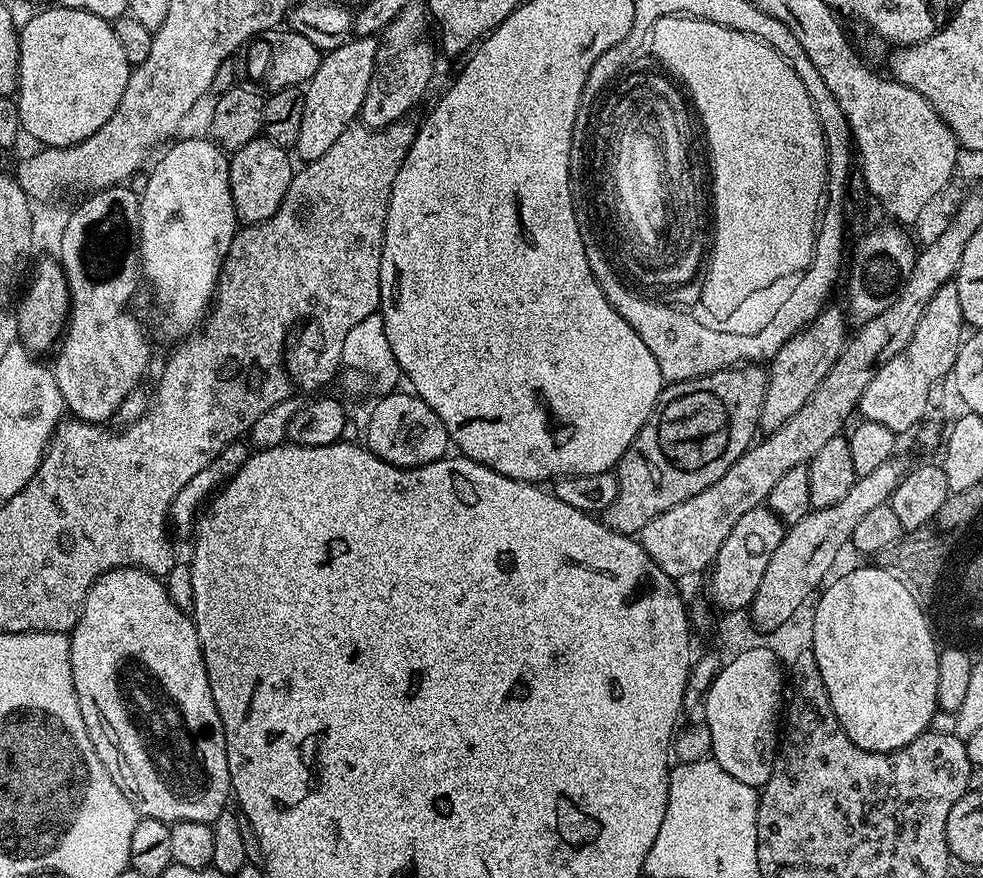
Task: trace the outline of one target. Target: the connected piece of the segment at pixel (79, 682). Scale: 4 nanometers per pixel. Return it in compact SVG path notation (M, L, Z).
M115 568L102 574L90 586L84 604L80 608L80 621L72 627L68 641L70 642L70 670L74 674L74 694L78 698L78 710L82 710L82 722L86 722L90 742L94 742L94 750L98 750L98 758L102 758L102 766L110 770L110 778L114 778L114 782L126 794L126 798L134 805L137 813L141 817L149 816L155 820L161 820L163 824L169 826L178 822L214 823L218 814L222 814L229 807L232 796L224 727L218 710L214 706L214 698L210 694L206 662L198 642L196 623L193 622L189 613L174 606L170 594L164 589L164 580L152 575L144 568Z

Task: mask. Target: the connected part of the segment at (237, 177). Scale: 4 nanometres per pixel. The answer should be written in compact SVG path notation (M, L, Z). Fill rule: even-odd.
M257 138L246 142L228 161L230 174L230 194L234 198L236 219L241 225L257 224L274 214L286 198L286 190L294 175L293 157L289 149L280 148L273 140ZM290 156L290 157L288 157Z

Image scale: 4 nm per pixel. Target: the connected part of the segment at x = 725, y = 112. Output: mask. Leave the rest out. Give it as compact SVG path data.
M663 16L658 18L658 22L654 22L652 27L651 48L653 54L669 68L667 71L681 85L684 83L688 87L688 92L692 95L693 102L696 103L696 112L700 115L701 122L704 123L704 132L708 135L708 148L712 151L712 200L716 203L716 241L712 244L712 261L708 264L708 273L702 277L702 283L708 287L708 290L712 290L712 296L698 296L699 303L706 316L715 321L722 318L724 314L732 314L732 316L740 316L740 320L744 320L746 324L761 325L764 315L768 311L768 305L774 305L774 296L770 297L766 303L761 299L762 290L768 290L772 286L790 286L789 281L806 271L812 261L812 251L816 245L818 217L821 215L822 201L825 199L828 187L828 147L824 141L824 131L820 125L816 108L812 105L810 94L806 94L806 86L802 86L802 78L798 78L798 74L794 74L788 61L779 52L775 52L771 44L764 44L758 38L747 36L739 28L718 26L714 22L696 20L693 16Z

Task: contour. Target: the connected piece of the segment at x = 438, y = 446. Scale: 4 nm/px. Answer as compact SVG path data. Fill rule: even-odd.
M397 390L381 395L377 400L380 401L368 416L366 439L366 446L374 455L399 468L417 468L449 455L450 441L446 426L420 396L408 390Z

